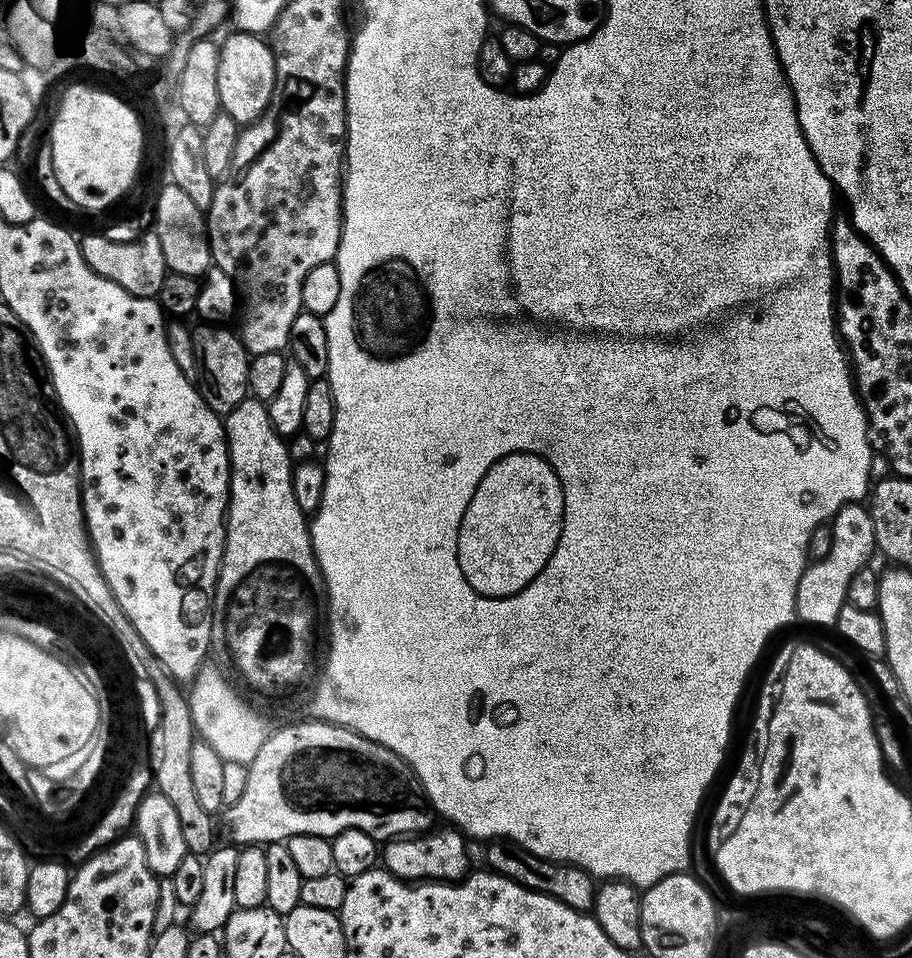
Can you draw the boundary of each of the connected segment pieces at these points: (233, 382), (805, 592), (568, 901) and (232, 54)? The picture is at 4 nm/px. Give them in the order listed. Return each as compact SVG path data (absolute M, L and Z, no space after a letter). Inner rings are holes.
M200 322L191 329L193 354L196 358L198 387L210 410L217 414L233 412L249 395L248 362L250 353L235 331L216 322Z
M863 503L844 504L830 521L832 527L832 545L821 560L813 559L807 565L808 575L804 576L800 586L800 613L805 619L818 620L820 623L832 620L836 608L843 599L844 588L850 585L854 574L869 563L876 548L876 535L872 513Z
M492 842L487 845L487 848L487 867L498 875L510 878L535 892L546 894L579 912L588 912L595 905L598 880L586 869L558 860L543 860L541 856L535 856L530 850L523 848L521 844Z
M260 38L248 39L252 40L228 40L224 44L222 42L219 56L218 86L221 109L228 112L240 126L255 123L269 109L276 86L276 58L271 45L267 41L260 41Z

